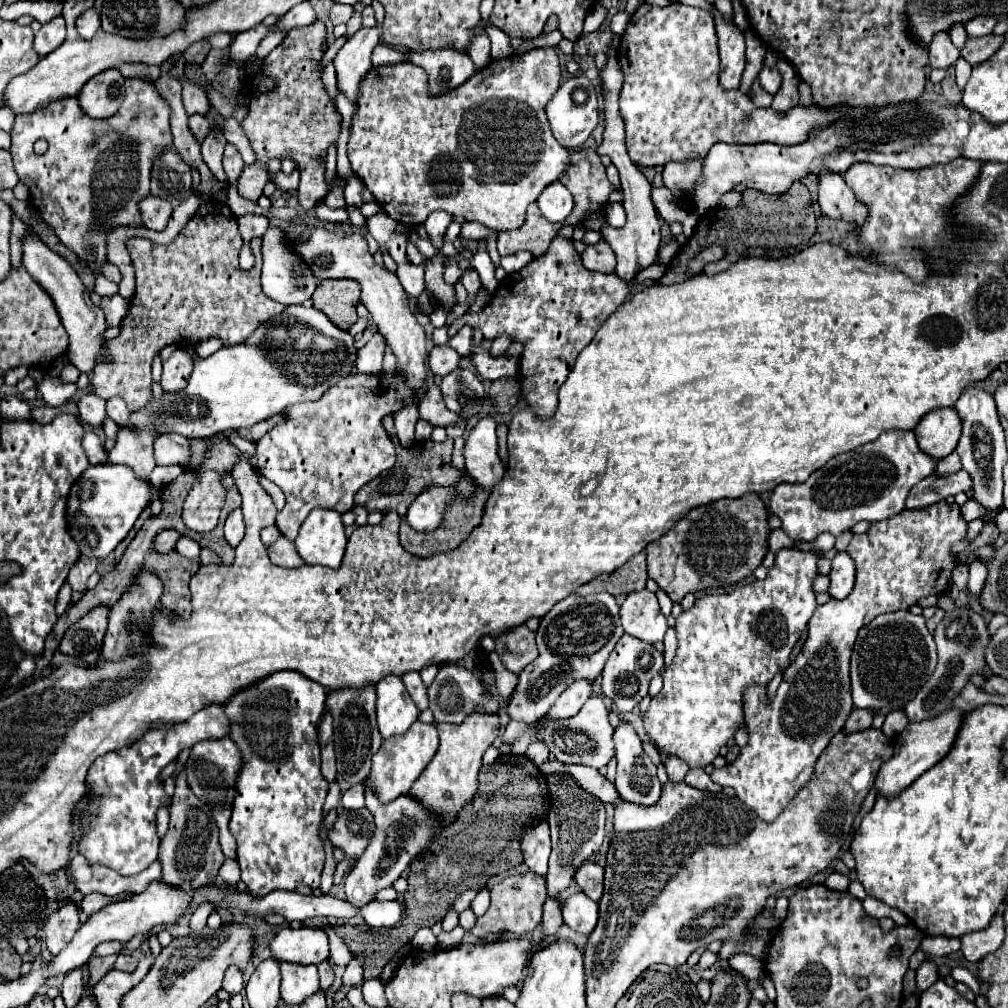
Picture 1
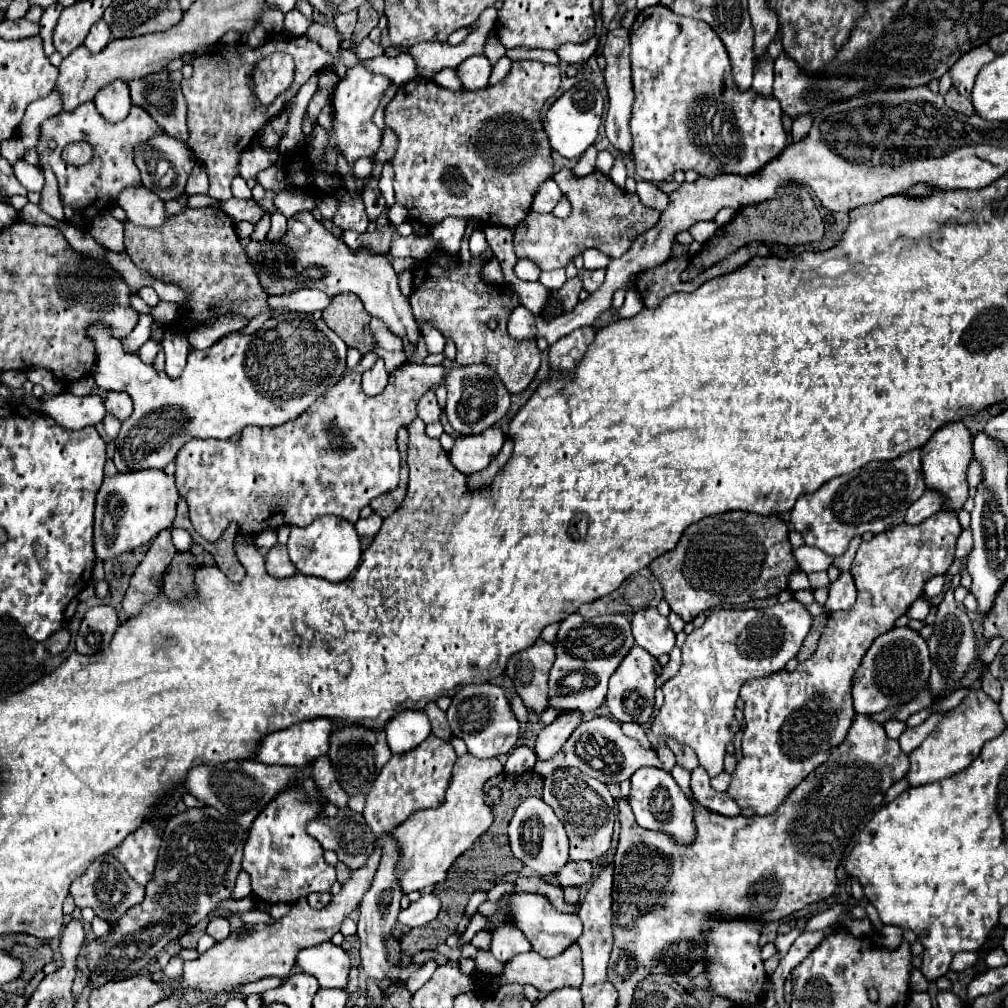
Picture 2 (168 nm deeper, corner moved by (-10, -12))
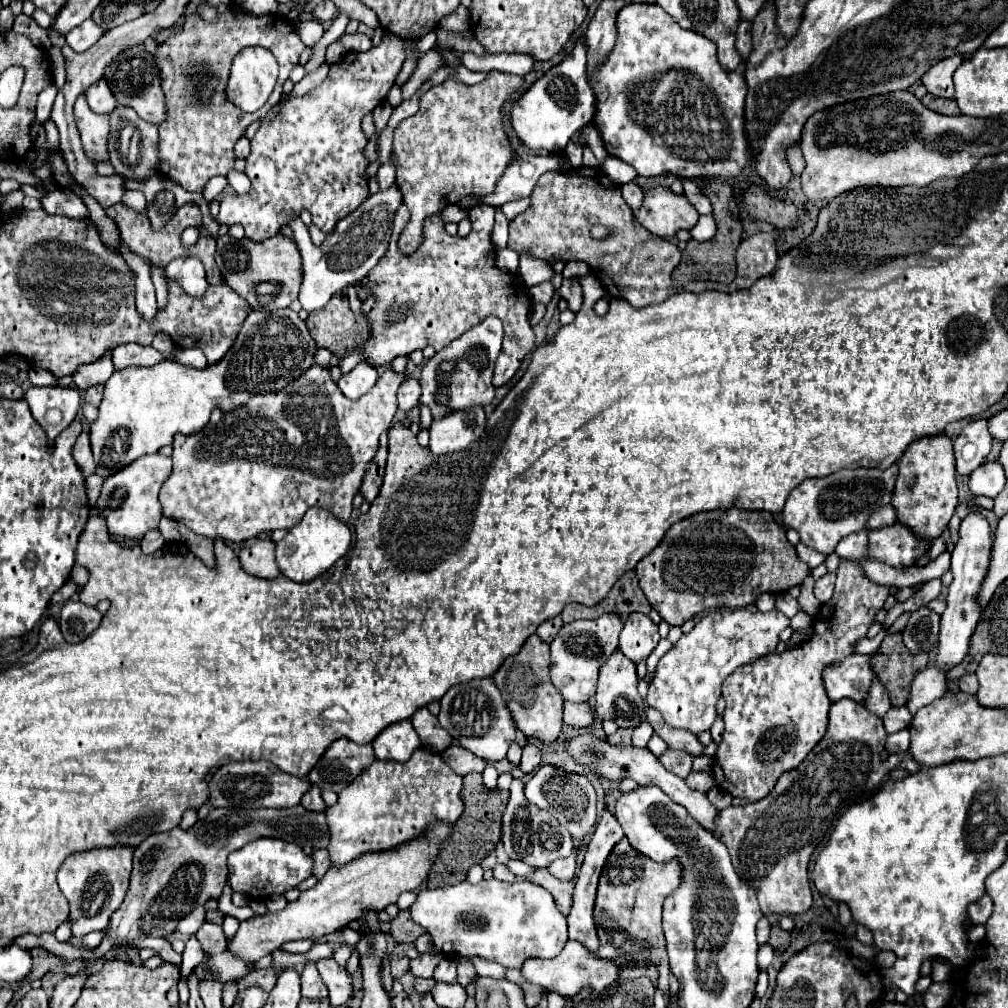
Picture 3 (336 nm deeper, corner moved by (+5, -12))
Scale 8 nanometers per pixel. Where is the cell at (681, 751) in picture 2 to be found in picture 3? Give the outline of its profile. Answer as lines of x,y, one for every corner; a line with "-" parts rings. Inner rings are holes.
647,709
647,721
653,727
653,731
667,743
669,749
681,749
693,757
703,753
703,745
699,743
699,739
695,735
689,735
689,731
673,731
669,725
663,723
663,719
657,711

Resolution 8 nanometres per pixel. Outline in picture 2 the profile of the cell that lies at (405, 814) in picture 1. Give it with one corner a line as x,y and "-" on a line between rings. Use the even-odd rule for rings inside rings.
384,833
382,837
378,837
378,843
384,847
384,857
380,861
380,867
374,875
374,883
370,887
370,891
364,895
360,907
358,907
358,939
360,939
360,959
362,959
362,969
366,971
368,977
372,979
390,979
392,983
400,983
408,979
406,967
400,965
402,959
402,949
400,949
400,941
396,939
394,925
400,913
400,899
402,899
402,891
400,891
400,883
396,879
396,843
392,841
390,833

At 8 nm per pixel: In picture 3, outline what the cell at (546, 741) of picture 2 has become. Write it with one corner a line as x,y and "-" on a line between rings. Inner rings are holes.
525,745
523,747
523,757
521,757
521,769
525,773
537,769
541,763
541,751
535,745

